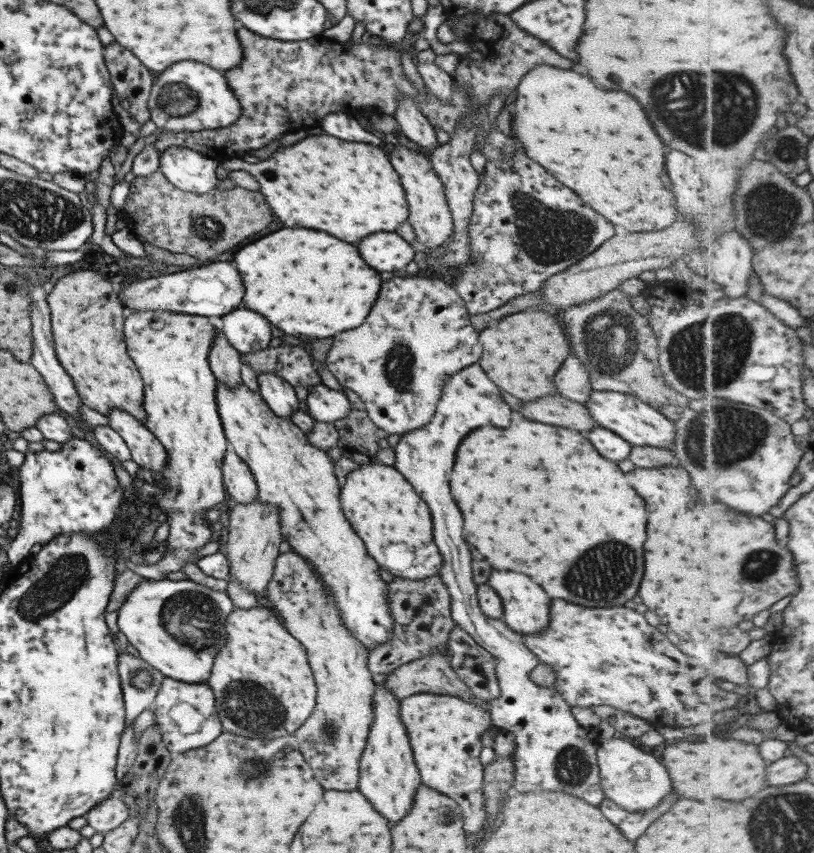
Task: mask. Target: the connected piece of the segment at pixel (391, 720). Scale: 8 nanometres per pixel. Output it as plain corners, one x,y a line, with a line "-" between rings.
384,683
377,685
373,696
374,718
359,762
358,792
389,820
390,827
408,814
416,790
422,784
406,725
401,719
400,705
396,695

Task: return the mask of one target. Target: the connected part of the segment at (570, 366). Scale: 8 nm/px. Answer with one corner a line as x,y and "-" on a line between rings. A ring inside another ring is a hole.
576,356
566,358
558,374
554,376
554,384
558,388
558,394
574,402
580,402
580,404
585,404
593,391
590,380
588,380
588,372

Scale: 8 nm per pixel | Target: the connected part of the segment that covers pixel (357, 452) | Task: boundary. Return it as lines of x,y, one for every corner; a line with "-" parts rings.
350,409
344,418
335,420
333,425
338,429
339,437
336,446
342,453
342,458
350,458
360,465
377,462
377,453
381,449
378,441
387,438
388,434
370,420
366,411

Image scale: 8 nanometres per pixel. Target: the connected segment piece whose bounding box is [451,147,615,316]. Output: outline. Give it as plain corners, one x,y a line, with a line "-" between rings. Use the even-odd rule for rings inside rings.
519,147
519,152
507,160
488,159
475,192
473,213
467,228
471,263
454,275
451,284
465,302
468,315
488,313
504,306
514,296
541,290
548,278
592,254
615,235
610,222
586,206
570,188
558,184
558,180
542,170
542,166
530,162
520,150

